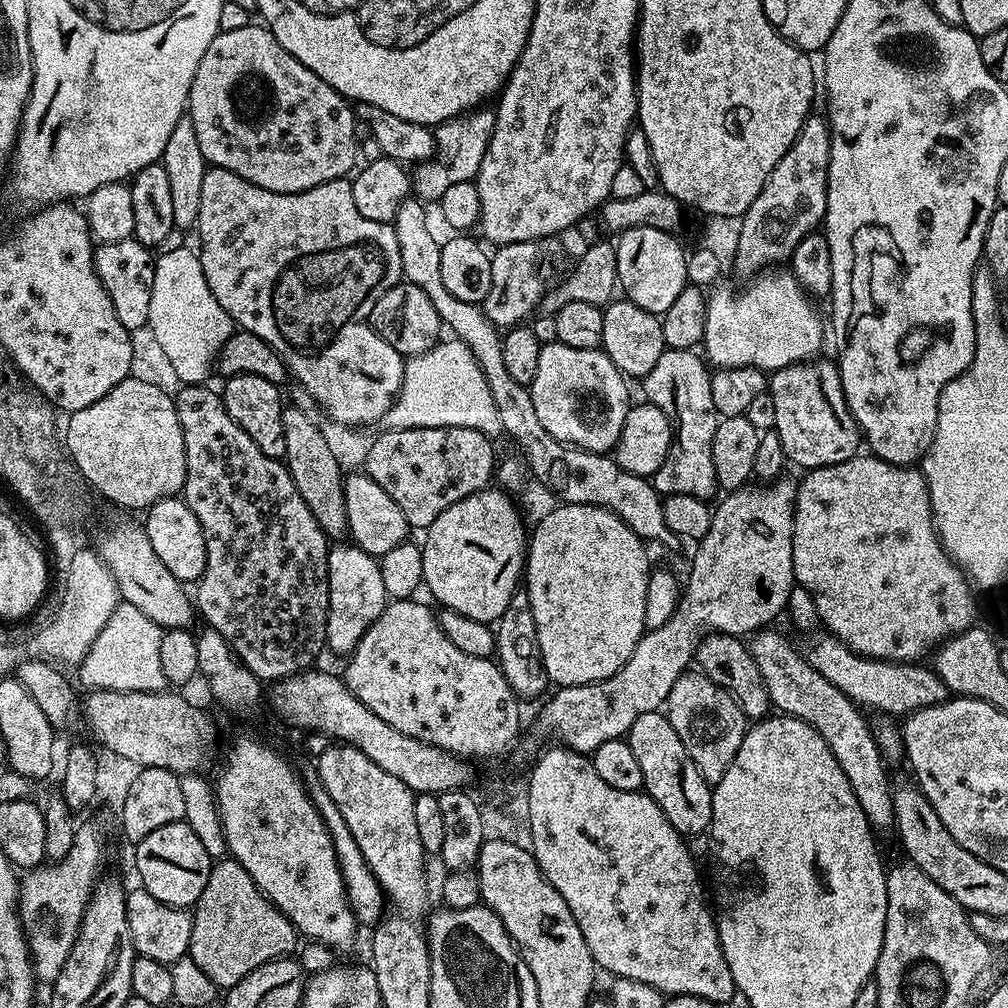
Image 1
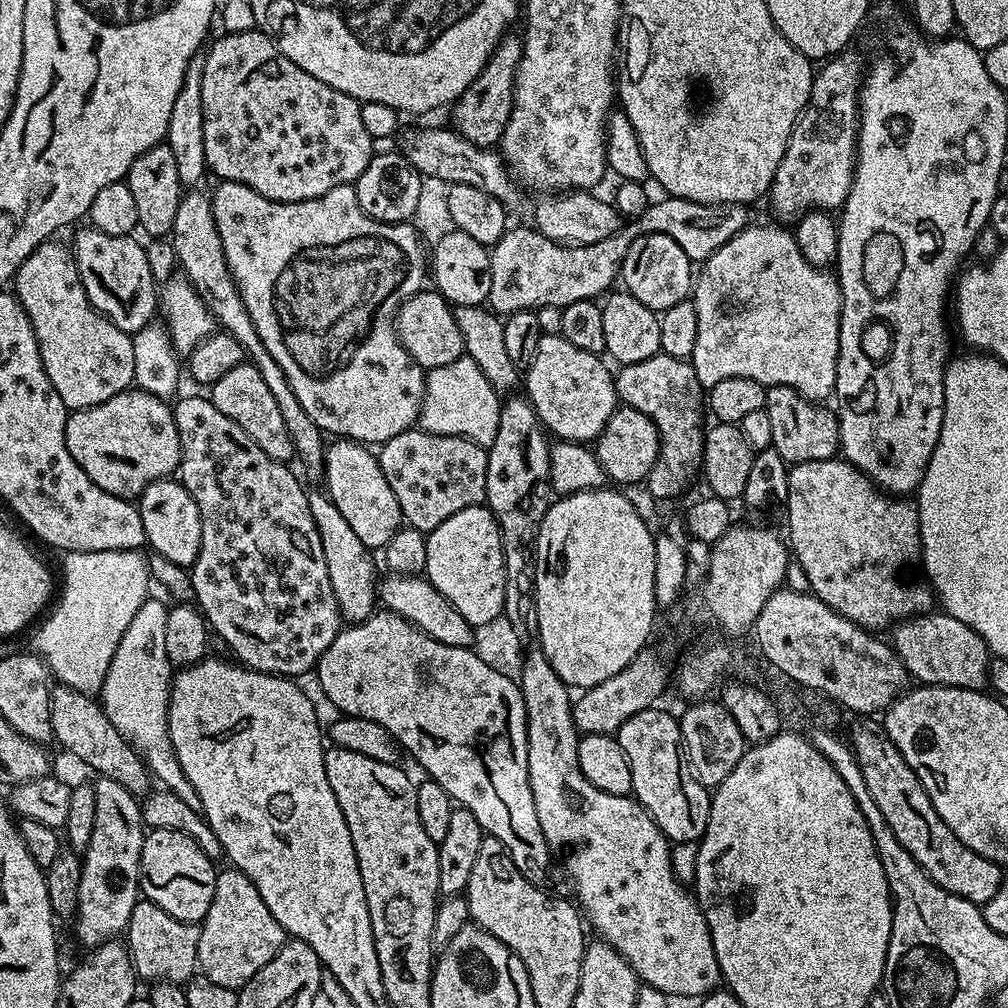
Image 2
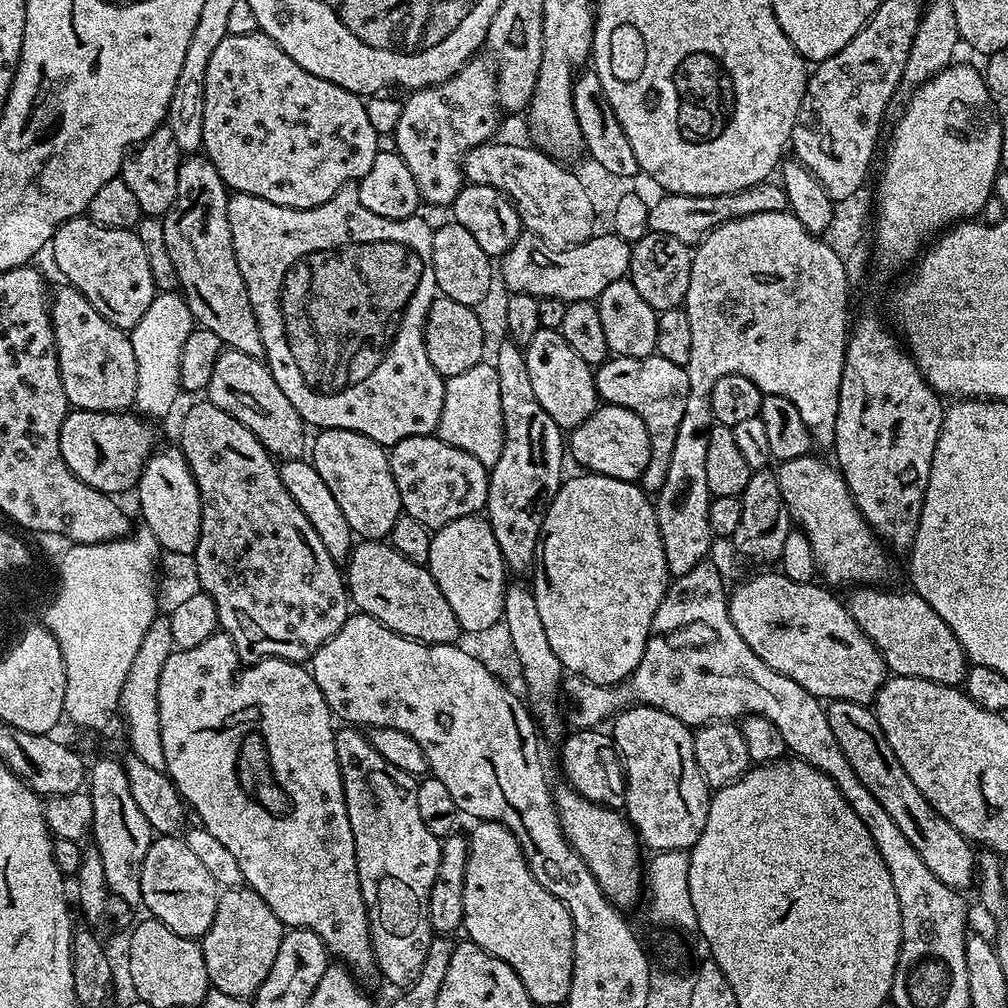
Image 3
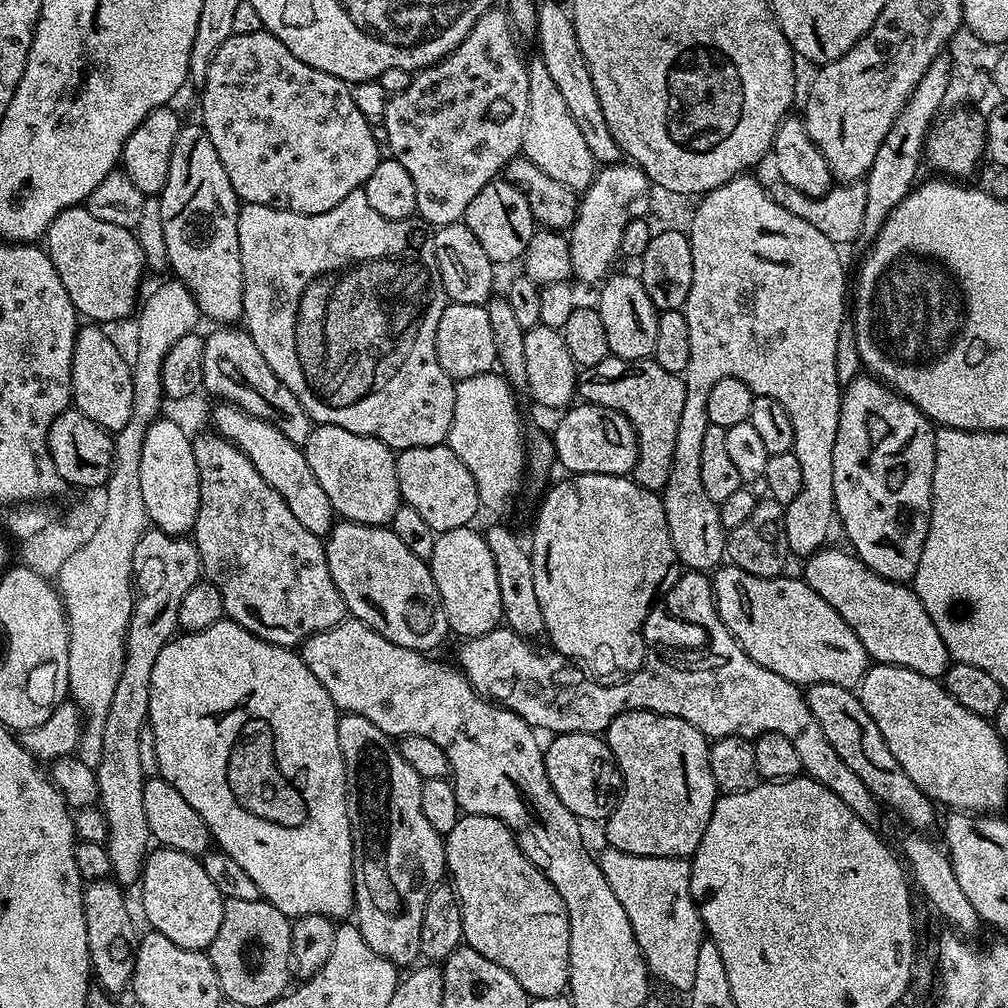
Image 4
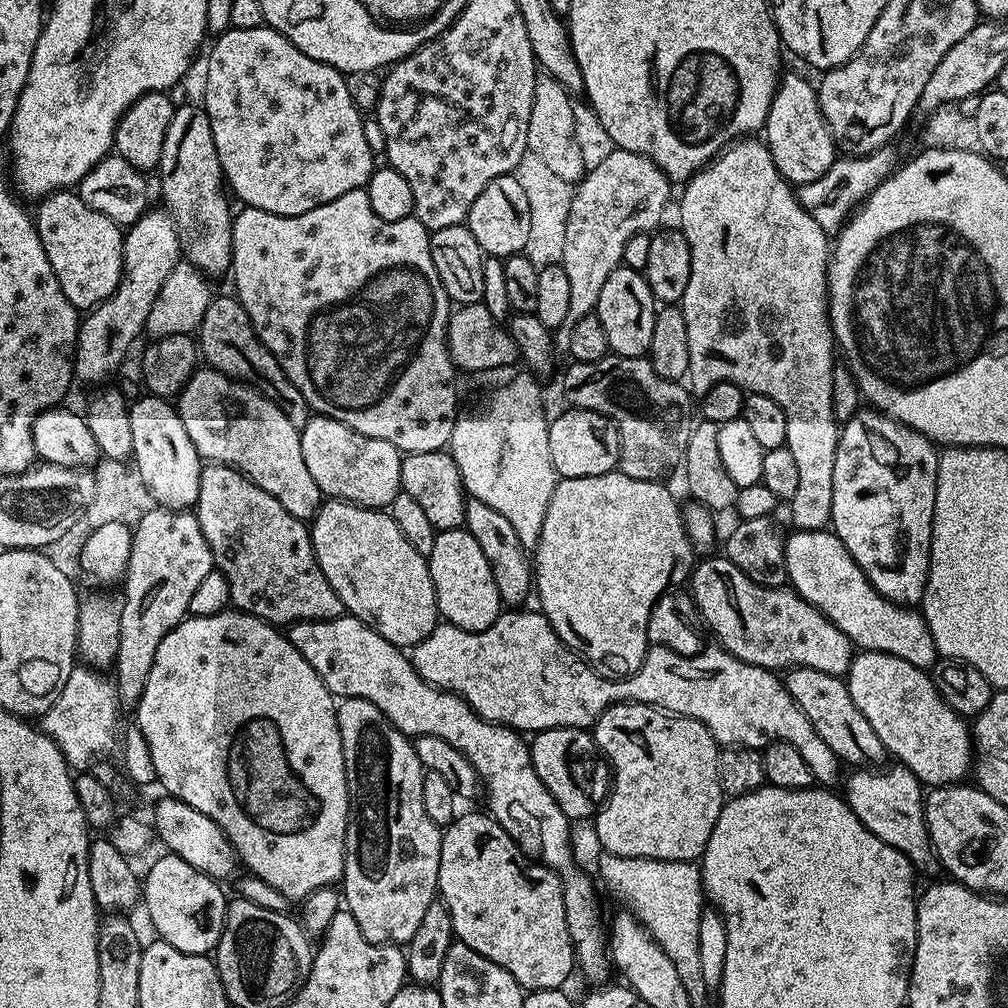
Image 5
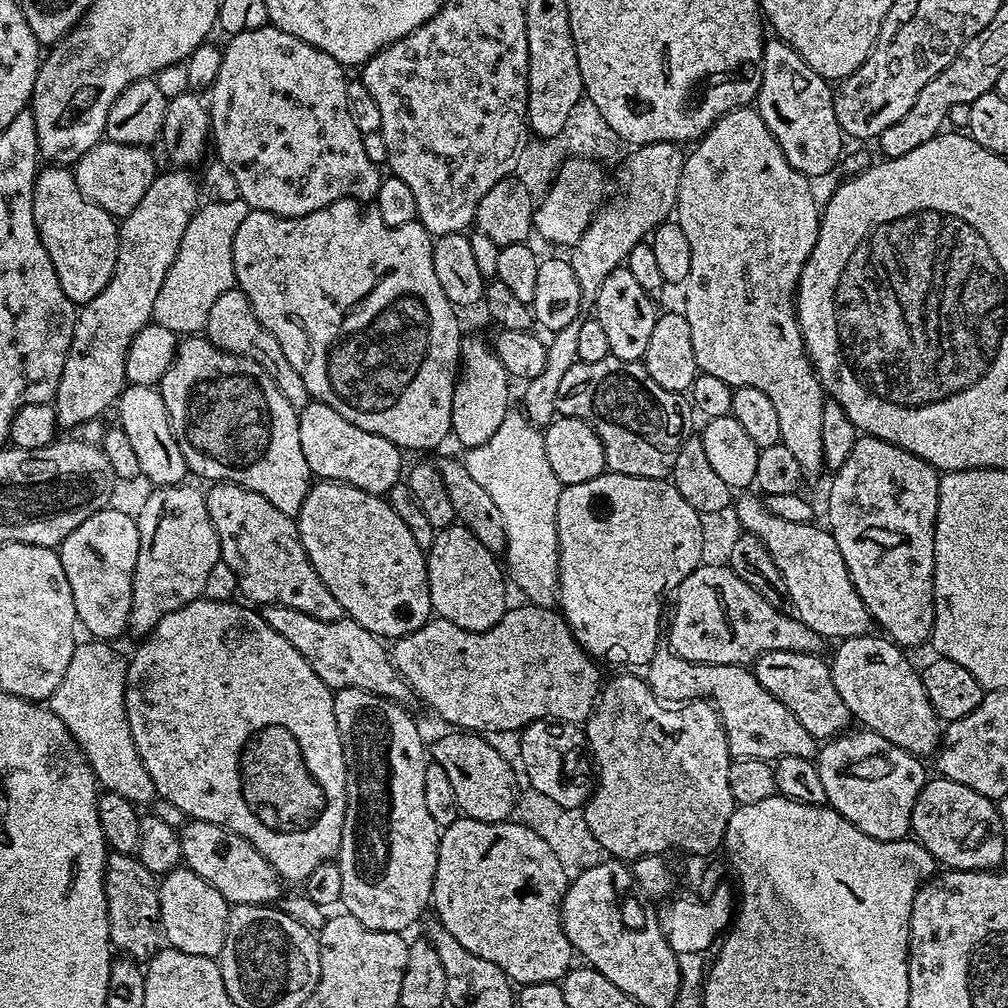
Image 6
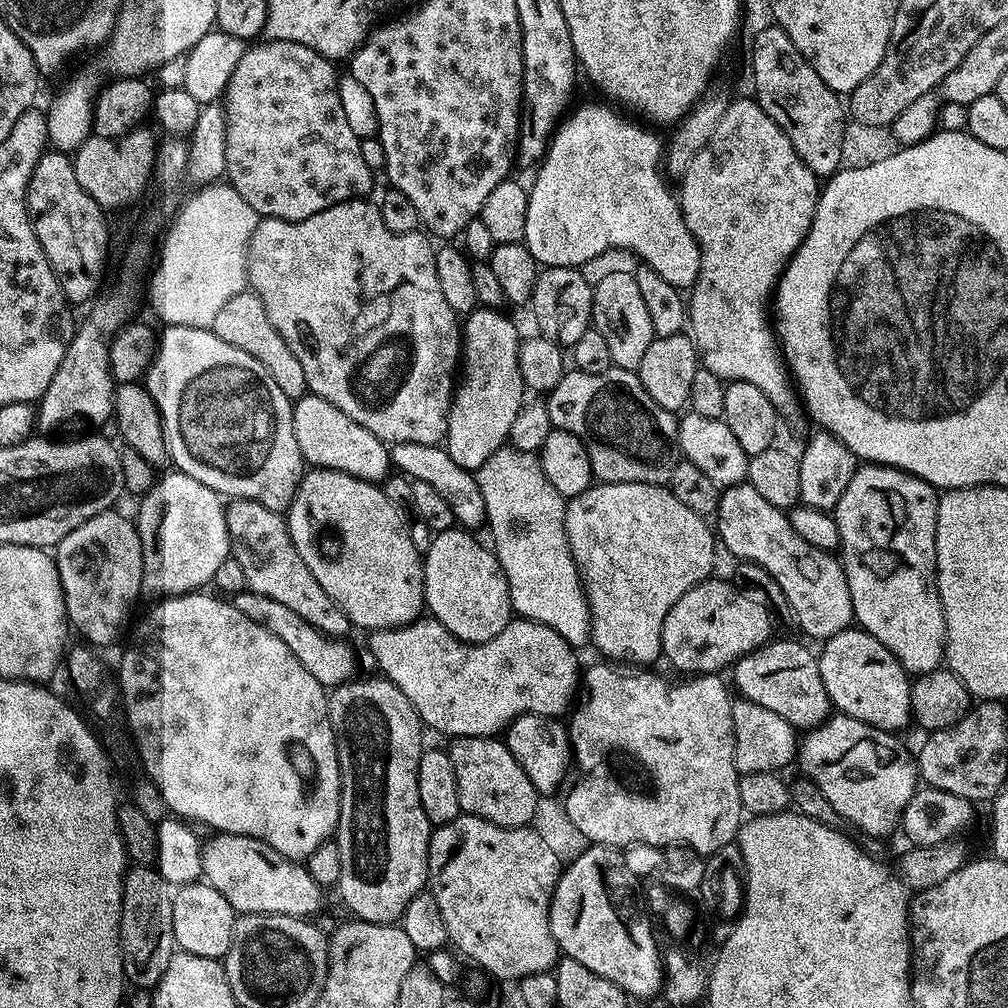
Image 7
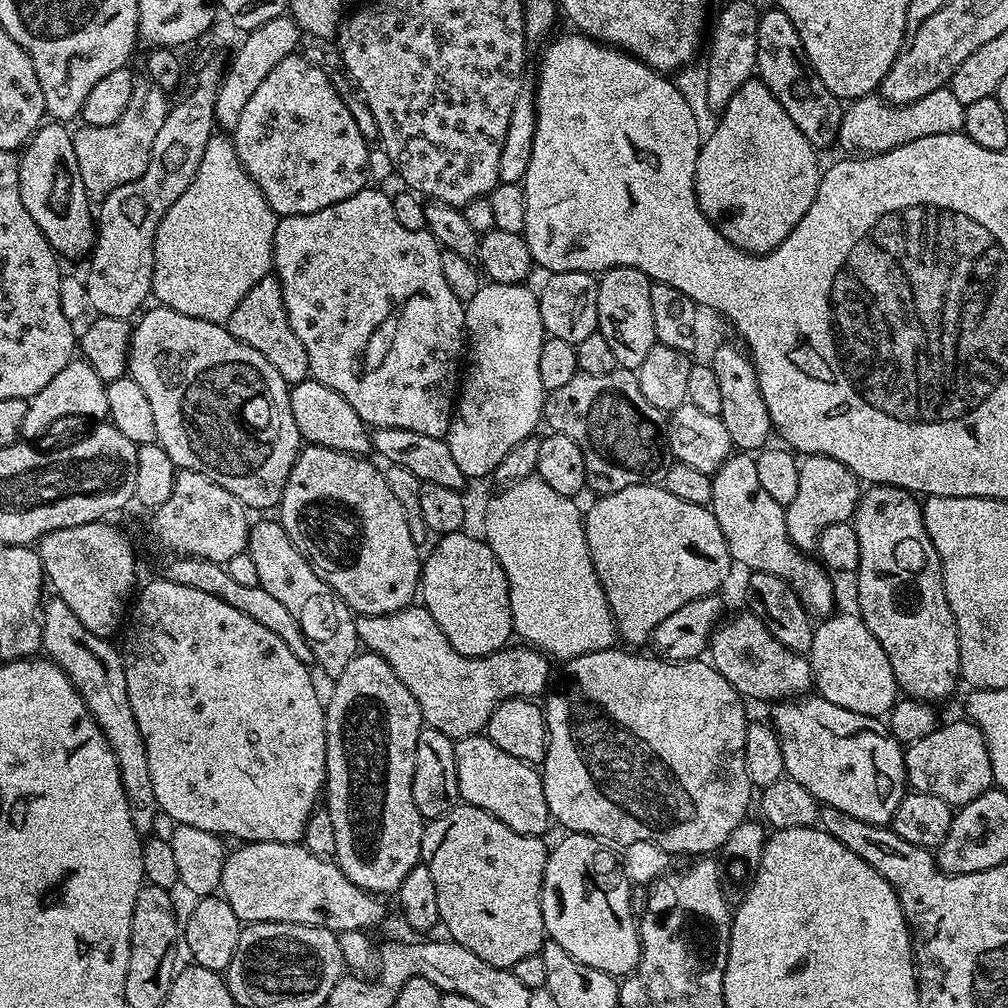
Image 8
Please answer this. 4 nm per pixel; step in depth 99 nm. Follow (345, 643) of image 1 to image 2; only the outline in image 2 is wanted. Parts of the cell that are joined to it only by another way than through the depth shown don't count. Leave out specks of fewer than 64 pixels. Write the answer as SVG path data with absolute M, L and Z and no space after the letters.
M319 491L308 492L308 505L310 506L310 514L314 518L314 526L318 526L322 554L326 554L326 570L330 570L330 586L334 586L334 598L340 607L341 621L348 624L360 624L367 616L372 615L378 604L378 575L376 576L376 564L372 561L374 552L359 540L358 534L354 534L354 529L346 523L346 518L342 518L342 513L338 510L338 506L334 506L327 491Z

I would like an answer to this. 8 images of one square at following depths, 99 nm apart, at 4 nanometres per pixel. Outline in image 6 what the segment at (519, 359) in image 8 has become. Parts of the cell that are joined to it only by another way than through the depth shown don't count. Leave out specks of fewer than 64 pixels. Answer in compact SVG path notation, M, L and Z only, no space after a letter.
M465 335L460 342L460 367L456 378L454 402L452 403L452 436L467 450L482 446L494 430L502 424L502 418L510 410L508 404L508 371L496 357L496 352L487 339Z

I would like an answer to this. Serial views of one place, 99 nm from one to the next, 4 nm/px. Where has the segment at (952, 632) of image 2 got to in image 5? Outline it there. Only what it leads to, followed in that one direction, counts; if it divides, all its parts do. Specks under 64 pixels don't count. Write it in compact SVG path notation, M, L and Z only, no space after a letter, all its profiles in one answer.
M789 531L784 542L784 561L792 591L830 618L857 649L894 654L894 658L902 658L902 662L925 670L936 663L938 653L934 638L923 615L915 607L895 604L878 594L835 532Z

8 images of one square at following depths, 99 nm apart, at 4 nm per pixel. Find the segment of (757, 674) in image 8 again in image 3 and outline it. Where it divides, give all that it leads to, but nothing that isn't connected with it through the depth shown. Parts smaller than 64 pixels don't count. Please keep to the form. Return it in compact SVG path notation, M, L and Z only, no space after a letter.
M833 700L827 709L830 730L834 730L834 738L838 738L842 754L846 754L850 766L854 766L854 774L858 774L862 786L866 786L866 790L878 798L882 810L894 818L898 830L910 838L910 846L918 850L918 855L922 857L922 862L926 862L930 874L957 890L965 890L971 884L973 887L978 876L978 856L973 845L961 832L954 830L954 826L950 826L950 822L946 822L946 818L934 810L934 806L930 806L922 790L914 786L910 774L902 770L898 754L890 750L890 742L886 742L882 726L878 726L875 711L871 707L845 700Z

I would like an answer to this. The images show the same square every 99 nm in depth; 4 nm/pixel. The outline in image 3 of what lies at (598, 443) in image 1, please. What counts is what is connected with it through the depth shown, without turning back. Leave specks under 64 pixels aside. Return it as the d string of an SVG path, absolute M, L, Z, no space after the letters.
M540 328L534 338L530 338L527 348L524 349L526 358L526 370L530 370L530 382L534 385L534 395L538 397L538 402L554 422L558 422L561 430L571 430L578 427L586 418L590 418L592 411L598 407L598 397L596 394L596 378L593 365L582 362L570 346L566 346L566 338L560 336L559 331L554 328Z

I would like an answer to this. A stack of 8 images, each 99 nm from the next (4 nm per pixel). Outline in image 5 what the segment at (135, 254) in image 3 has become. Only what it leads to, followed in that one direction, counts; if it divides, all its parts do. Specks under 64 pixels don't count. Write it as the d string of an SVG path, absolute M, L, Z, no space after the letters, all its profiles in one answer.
M75 191L52 192L35 205L36 233L62 286L62 294L77 310L91 310L114 294L122 278L124 232L106 214L90 210Z

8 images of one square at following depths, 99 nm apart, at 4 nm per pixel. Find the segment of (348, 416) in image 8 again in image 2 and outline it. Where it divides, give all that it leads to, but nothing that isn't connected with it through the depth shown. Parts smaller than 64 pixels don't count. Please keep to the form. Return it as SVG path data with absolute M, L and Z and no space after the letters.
M333 439L324 454L323 480L328 497L334 506L338 506L342 518L346 518L346 523L354 529L354 534L358 534L359 540L368 548L383 550L386 542L390 542L390 538L394 538L396 531L402 527L404 515L398 506L398 498L394 498L394 490L390 490L390 482L386 482L386 474L382 474L377 453L371 447L354 440Z

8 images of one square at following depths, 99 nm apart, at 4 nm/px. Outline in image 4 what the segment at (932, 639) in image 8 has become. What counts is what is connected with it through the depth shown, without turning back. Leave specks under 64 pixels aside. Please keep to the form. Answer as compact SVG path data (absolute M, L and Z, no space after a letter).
M871 374L858 375L846 385L840 398L838 438L834 438L836 516L852 543L851 551L882 578L908 582L918 570L930 526L935 457L936 428L918 406Z

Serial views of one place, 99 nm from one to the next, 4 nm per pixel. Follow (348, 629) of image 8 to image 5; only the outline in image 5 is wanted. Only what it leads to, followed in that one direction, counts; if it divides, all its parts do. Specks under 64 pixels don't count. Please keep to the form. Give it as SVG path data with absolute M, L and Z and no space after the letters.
M205 463L200 470L200 489L194 511L202 526L202 534L206 534L206 542L212 551L212 563L215 571L221 572L226 578L226 582L230 582L230 601L239 611L248 612L273 626L291 626L302 620L332 620L335 616L345 615L344 603L340 601L338 594L334 594L330 582L326 582L326 574L322 574L322 570L318 566L309 525L303 520L294 518L294 514L290 514L290 510L286 510L286 506L282 506L282 502L278 502L278 498L274 498L270 494L266 494L266 490L254 486L254 482L250 482L250 478L246 478L241 472L225 464Z

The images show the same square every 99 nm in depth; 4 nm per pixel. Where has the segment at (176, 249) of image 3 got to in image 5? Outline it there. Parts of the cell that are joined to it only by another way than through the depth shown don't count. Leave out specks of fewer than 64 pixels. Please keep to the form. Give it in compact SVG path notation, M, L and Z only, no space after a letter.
M179 105L176 108L166 130L156 170L162 182L162 204L172 213L172 221L176 223L183 259L209 278L220 276L223 272L225 275L232 267L234 212L228 209L226 181L218 162L209 116L203 107Z

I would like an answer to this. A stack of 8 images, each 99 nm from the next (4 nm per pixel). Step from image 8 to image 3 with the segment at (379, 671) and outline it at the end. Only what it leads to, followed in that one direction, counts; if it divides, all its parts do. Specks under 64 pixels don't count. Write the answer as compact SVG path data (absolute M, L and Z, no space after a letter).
M359 727L336 728L336 753L342 774L346 814L350 818L350 830L354 830L358 882L362 886L362 898L368 911L376 967L381 977L385 976L390 983L397 984L397 989L403 990L414 982L414 978L418 978L434 935L428 921L428 899L430 886L434 886L434 874L438 874L441 837L430 834L430 830L422 826L416 793L417 777L406 774L406 770L398 770L398 766L390 766L390 762L378 754Z

